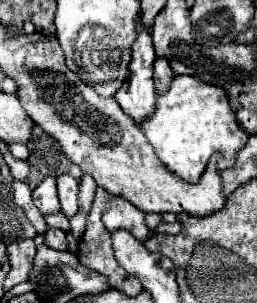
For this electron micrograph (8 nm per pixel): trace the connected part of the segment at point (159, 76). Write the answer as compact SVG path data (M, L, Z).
M158 57L154 63L154 83L156 83L156 91L164 93L170 85L174 77L174 71L170 69L170 63L166 61L166 57Z

